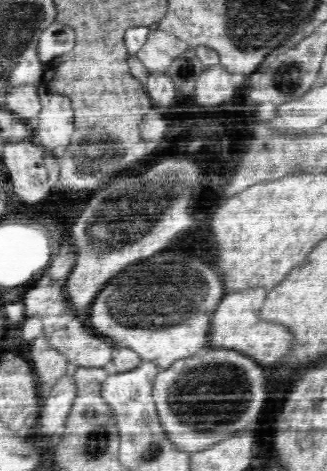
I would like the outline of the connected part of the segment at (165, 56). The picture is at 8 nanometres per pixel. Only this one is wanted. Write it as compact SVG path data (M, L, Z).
M155 29L149 33L147 42L137 55L145 62L149 72L161 72L185 50L185 46L186 43L174 34Z

